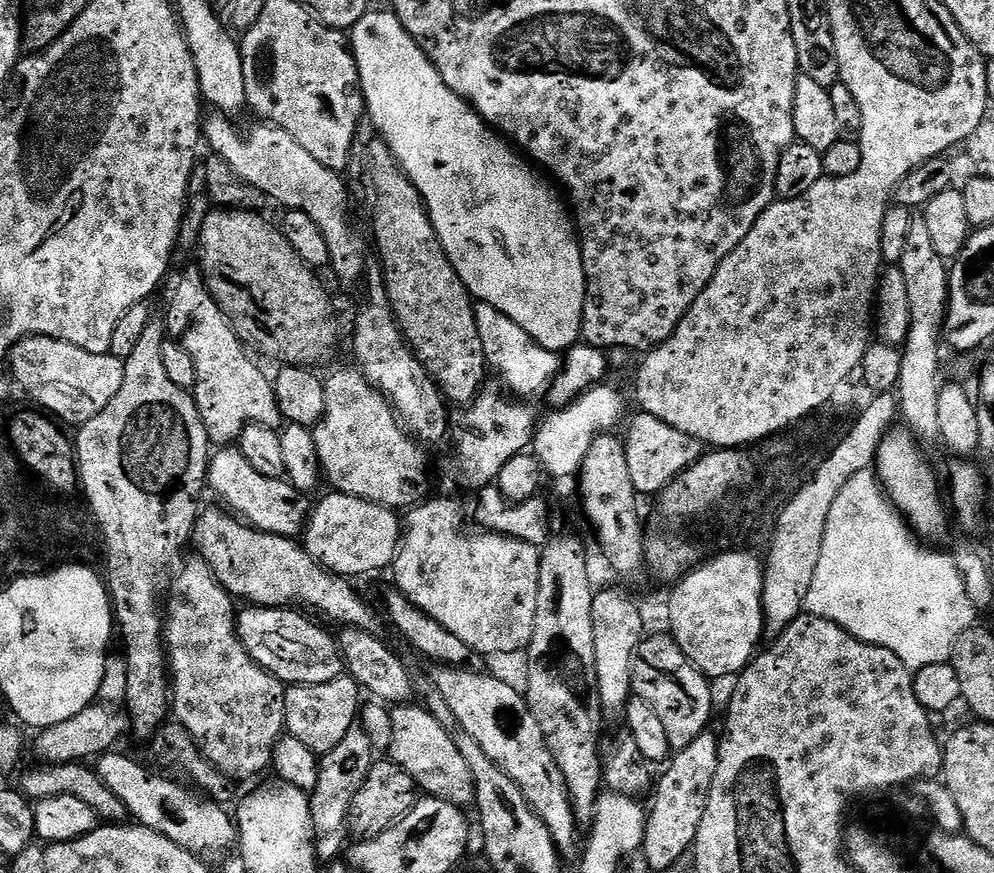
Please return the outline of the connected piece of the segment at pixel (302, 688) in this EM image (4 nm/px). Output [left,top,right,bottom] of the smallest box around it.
[285,674,362,754]

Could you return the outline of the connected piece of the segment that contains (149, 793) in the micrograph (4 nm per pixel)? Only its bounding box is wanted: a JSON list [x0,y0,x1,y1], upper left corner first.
[94,750,238,857]

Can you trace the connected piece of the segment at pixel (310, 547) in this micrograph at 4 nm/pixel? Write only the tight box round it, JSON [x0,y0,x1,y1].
[302,490,402,578]

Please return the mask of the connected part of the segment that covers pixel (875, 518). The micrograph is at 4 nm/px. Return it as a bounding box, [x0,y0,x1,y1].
[807,471,978,669]

